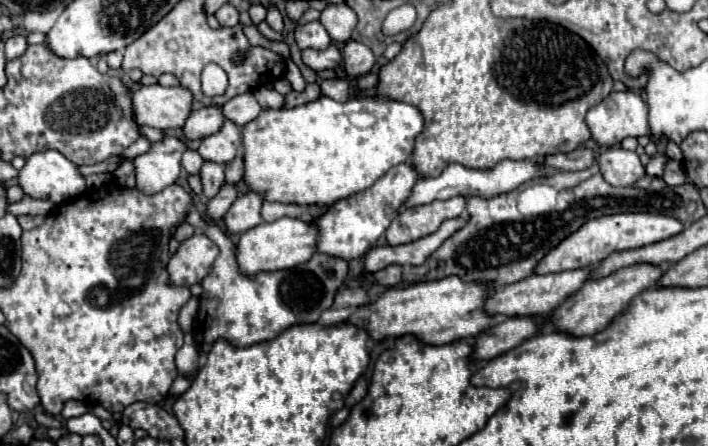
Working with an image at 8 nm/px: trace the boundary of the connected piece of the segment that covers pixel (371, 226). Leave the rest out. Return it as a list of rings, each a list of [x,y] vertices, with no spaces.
[[[401,163],[389,169],[385,177],[379,177],[369,189],[333,203],[329,211],[315,221],[317,253],[327,253],[331,257],[341,257],[345,261],[365,255],[373,247],[373,243],[385,233],[397,211],[405,205],[407,193],[415,185],[415,181],[417,181],[415,169],[409,163]]]

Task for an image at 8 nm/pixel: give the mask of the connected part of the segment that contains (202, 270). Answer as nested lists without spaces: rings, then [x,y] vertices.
[[[203,233],[187,237],[169,257],[169,265],[165,265],[165,269],[169,269],[169,283],[185,287],[199,283],[213,267],[217,255],[217,245]]]

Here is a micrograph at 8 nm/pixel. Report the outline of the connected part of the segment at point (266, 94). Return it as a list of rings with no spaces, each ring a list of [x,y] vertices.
[[[259,89],[257,91],[257,99],[263,107],[275,107],[275,109],[281,109],[285,105],[285,97],[281,93],[277,93],[275,89]]]

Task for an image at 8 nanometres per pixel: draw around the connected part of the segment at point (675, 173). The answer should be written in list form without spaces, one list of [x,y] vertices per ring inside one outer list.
[[[669,161],[667,167],[665,167],[665,173],[663,173],[663,179],[667,185],[683,185],[687,181],[685,173],[683,173],[683,167],[679,161]]]

